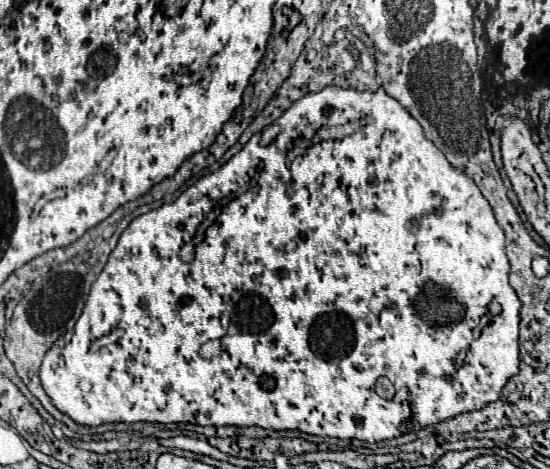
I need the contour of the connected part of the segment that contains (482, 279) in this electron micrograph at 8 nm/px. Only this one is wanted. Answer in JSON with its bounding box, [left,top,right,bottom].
[41,87,521,443]

